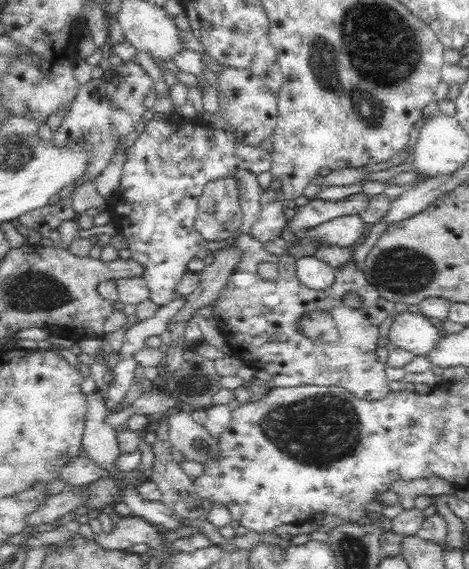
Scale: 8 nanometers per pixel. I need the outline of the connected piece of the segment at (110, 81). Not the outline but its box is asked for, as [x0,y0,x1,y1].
[52,62,157,186]

